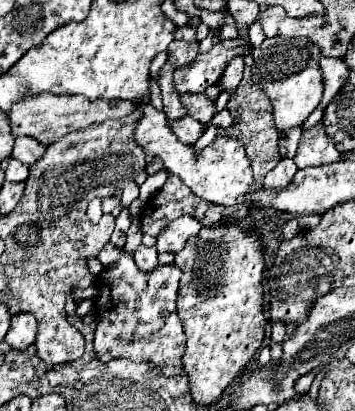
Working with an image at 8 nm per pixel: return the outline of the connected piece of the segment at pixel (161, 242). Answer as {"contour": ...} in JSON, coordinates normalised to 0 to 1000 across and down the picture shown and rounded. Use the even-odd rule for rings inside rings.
{"contour":[[[510,526],[499,535],[487,535],[482,545],[470,545],[448,574],[442,574],[442,608],[448,613],[504,613],[527,579],[555,569],[566,560],[561,535],[544,535],[544,526]]]}

